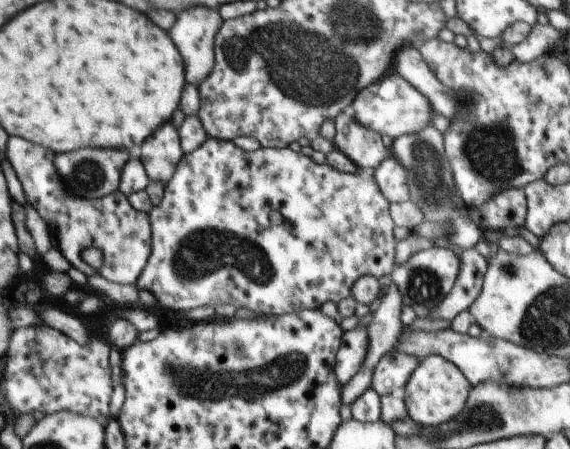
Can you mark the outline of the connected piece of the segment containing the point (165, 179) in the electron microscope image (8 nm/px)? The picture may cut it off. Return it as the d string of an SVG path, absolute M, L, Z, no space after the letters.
M171 123L162 125L154 136L149 137L138 154L146 165L150 181L164 185L173 179L185 157L180 135Z

